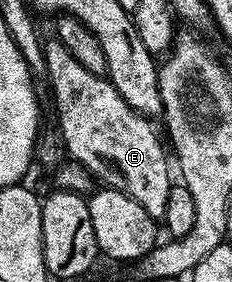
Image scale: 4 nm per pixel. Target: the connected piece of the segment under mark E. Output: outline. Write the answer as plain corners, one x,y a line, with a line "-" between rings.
55,37
44,41
45,74
52,83
56,113
58,115
58,135
65,152
83,166
99,182
111,189
130,195
135,202
145,208
146,213
157,221
163,220
166,213
167,196
170,195
174,181
170,179
170,167
164,147
154,131
153,122
140,114
118,94
116,86
109,78
90,72
83,67
62,46

